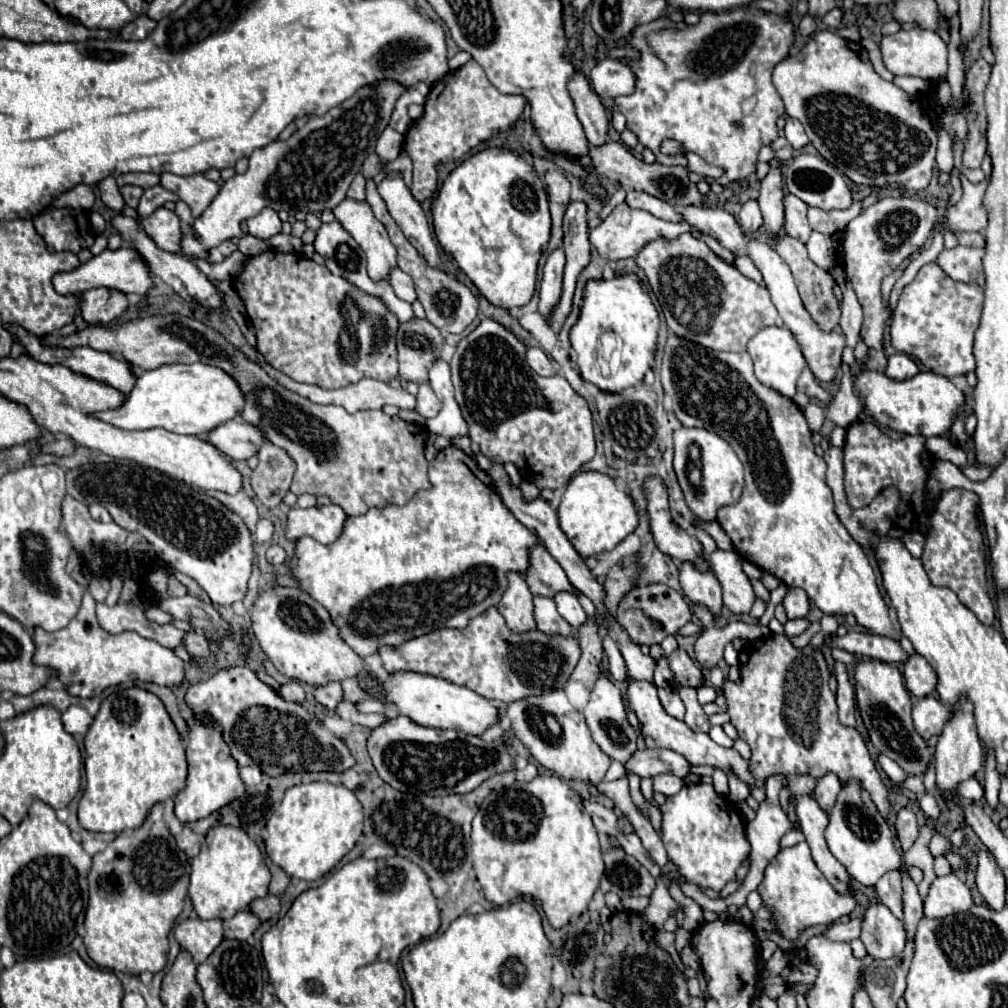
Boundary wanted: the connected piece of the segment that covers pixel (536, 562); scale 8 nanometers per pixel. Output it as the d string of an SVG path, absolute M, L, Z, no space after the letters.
M542 544L530 550L530 568L524 574L528 588L534 596L544 596L544 598L554 598L560 592L570 592L570 594L580 594L572 582L568 582L568 576L564 574L562 566L546 552Z

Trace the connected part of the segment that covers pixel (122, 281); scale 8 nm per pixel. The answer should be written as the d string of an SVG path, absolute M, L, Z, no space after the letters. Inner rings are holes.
M124 246L124 248L118 248L118 250L104 250L102 254L94 256L92 260L80 264L76 270L72 272L62 272L62 274L56 274L54 278L54 288L58 294L80 294L84 290L90 290L90 288L116 288L120 292L126 292L126 294L140 294L140 296L146 296L152 288L154 288L154 280L152 280L152 274L144 262L144 258L138 254L136 248L132 246Z

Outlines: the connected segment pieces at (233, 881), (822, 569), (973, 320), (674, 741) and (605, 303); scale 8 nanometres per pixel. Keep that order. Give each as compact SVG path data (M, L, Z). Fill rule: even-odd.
M216 826L210 828L206 840L200 848L200 854L192 860L190 872L190 888L188 896L192 898L194 912L202 920L228 920L236 912L246 910L248 904L256 898L264 898L268 894L270 872L262 860L262 854L254 840L248 834L234 826Z
M670 334L662 360L662 386L664 392L672 398L676 418L684 426L700 428L702 424L702 428L716 432L726 442L730 442L744 464L746 484L740 500L732 506L722 506L716 516L718 524L732 540L738 556L746 562L752 562L760 570L770 572L790 588L804 588L808 598L824 614L854 614L856 622L872 634L900 640L902 634L900 624L896 622L896 610L884 602L866 552L860 544L854 542L834 512L832 490L826 484L826 462L814 452L812 432L804 414L790 398L784 398L780 392L764 386L754 376L750 354L714 352Z
M936 262L924 264L916 278L904 286L894 310L890 336L898 352L916 356L926 368L942 376L962 376L976 368L972 354L974 332L980 326L984 290L978 284L950 280Z
M628 678L626 680L626 700L628 700L628 706L634 710L634 714L638 716L638 720L642 724L642 736L654 738L654 742L658 742L660 748L670 748L670 750L682 754L694 766L710 764L710 766L722 768L722 770L726 770L730 766L740 780L752 784L752 796L758 802L764 800L764 790L760 790L760 788L754 786L754 778L748 772L748 762L744 758L740 758L740 754L734 748L722 748L716 742L712 742L708 734L702 734L702 732L696 734L692 728L688 728L688 724L684 720L676 720L670 714L666 714L666 710L662 708L662 704L658 700L654 684L650 684L650 682L638 682L638 680L630 680Z
M620 274L612 280L588 280L580 318L570 330L582 378L604 392L620 392L640 382L656 352L658 324L658 310L636 274Z

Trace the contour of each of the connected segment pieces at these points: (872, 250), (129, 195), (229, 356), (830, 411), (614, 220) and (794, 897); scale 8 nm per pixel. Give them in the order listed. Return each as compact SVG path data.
M884 196L868 206L844 230L844 270L864 310L864 324L860 334L868 348L882 350L882 332L890 312L890 308L884 308L882 304L882 278L924 244L932 230L932 218L936 218L936 208L930 202L904 196Z
M122 186L120 192L122 192L126 204L132 206L132 208L136 208L136 206L138 206L138 200L140 200L140 196L142 196L144 190L142 190L140 186Z
M154 314L148 318L136 318L128 320L124 324L116 324L112 328L106 326L88 326L84 330L78 330L70 336L46 336L42 338L42 344L46 346L56 346L56 348L78 348L78 346L90 346L100 352L110 352L110 354L120 354L124 360L128 360L132 366L138 366L140 370L154 370L156 366L164 364L192 364L192 362L204 362L222 368L226 374L230 374L242 394L246 396L246 406L242 410L242 418L254 426L258 426L268 442L284 448L296 462L296 474L292 482L292 492L294 494L326 494L332 504L340 506L348 516L358 516L364 514L368 508L384 508L390 504L404 506L418 490L426 490L430 486L426 470L428 462L424 458L424 440L426 440L426 428L418 424L408 424L400 420L398 416L386 416L382 410L366 410L366 412L356 412L348 414L342 406L320 406L310 402L308 398L302 398L278 382L274 382L256 362L248 360L242 352L238 352L230 342L224 340L218 332L212 328L204 326L202 322L178 314Z
M846 370L842 380L840 380L838 392L832 398L832 402L828 406L824 406L824 414L836 426L846 428L846 426L850 426L856 420L856 414L860 414L860 412L862 412L862 402L854 394L854 390L852 390L852 376Z
M618 204L610 216L596 228L590 230L590 244L600 252L602 258L606 260L622 260L622 258L634 258L648 242L656 240L656 238L678 238L680 234L686 232L686 224L684 222L664 222L652 214L648 214L646 210L634 210L628 204Z
M800 842L792 848L784 848L768 862L764 870L764 878L758 886L758 892L768 908L772 908L772 916L776 918L778 928L782 930L784 938L796 940L802 930L814 924L828 924L836 922L842 916L848 916L856 902L850 896L840 896L834 892L834 888L828 884L824 874L816 868L810 848L806 842Z

